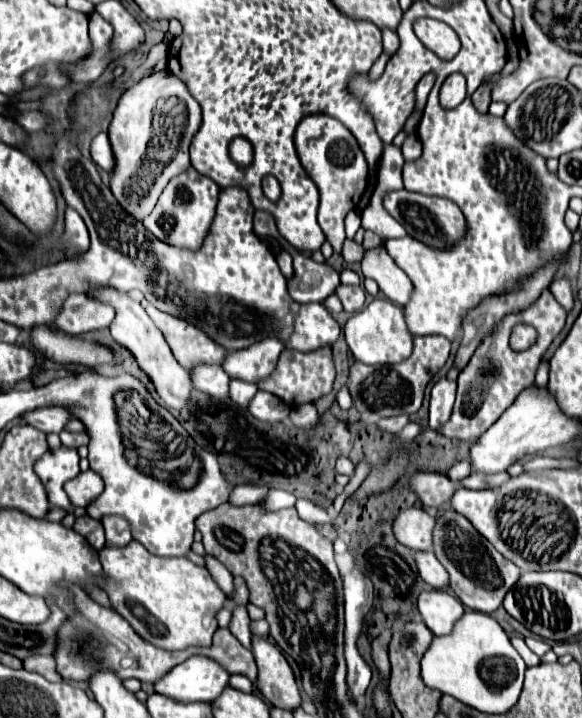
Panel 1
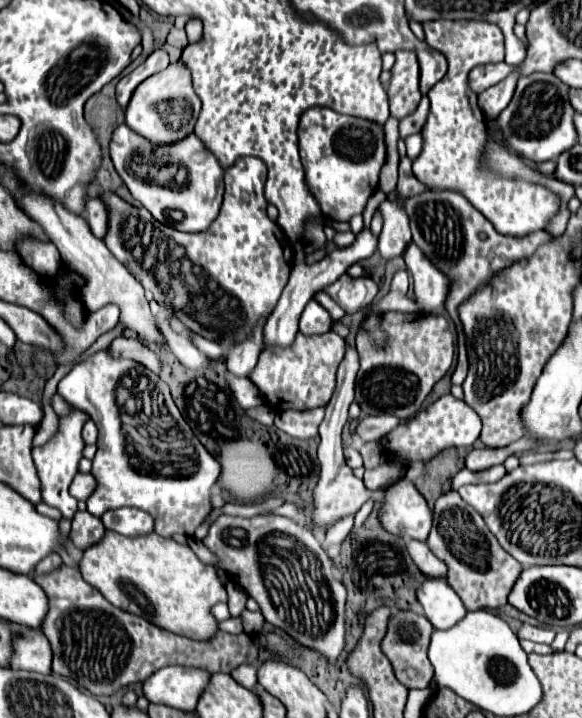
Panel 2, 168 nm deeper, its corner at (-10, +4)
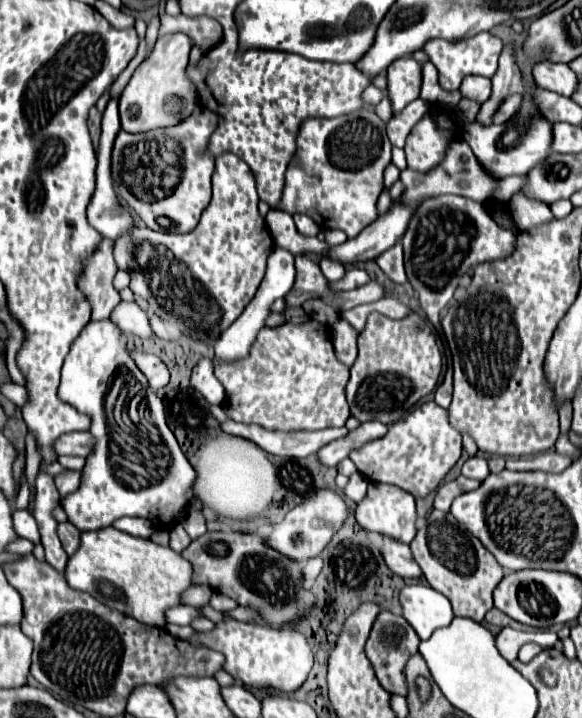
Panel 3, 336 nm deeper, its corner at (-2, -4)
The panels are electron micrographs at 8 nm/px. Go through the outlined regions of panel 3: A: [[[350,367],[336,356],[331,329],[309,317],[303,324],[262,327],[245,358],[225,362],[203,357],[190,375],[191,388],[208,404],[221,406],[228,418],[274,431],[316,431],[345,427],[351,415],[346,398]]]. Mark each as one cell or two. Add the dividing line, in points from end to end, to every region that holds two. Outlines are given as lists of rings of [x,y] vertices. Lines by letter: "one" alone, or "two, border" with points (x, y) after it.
A: two, border (212, 359), (213, 375), (221, 384), (224, 393), (224, 401), (221, 405)

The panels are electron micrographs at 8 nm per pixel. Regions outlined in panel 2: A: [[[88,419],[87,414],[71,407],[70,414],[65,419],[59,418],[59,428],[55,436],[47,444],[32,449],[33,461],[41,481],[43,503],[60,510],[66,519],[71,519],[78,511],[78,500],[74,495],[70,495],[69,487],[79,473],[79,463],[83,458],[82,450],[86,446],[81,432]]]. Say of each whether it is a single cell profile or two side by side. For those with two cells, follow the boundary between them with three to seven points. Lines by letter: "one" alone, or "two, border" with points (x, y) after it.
A: one

